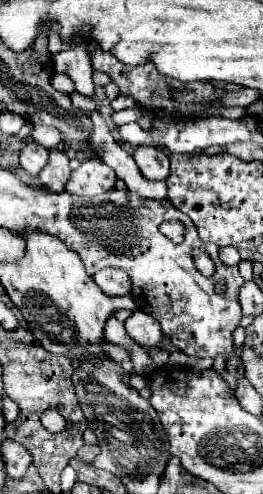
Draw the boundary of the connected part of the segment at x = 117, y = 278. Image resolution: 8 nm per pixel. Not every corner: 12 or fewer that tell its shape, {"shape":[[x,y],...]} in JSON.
{"shape":[[99,270],[95,284],[107,296],[131,294],[131,280],[123,270]]}

